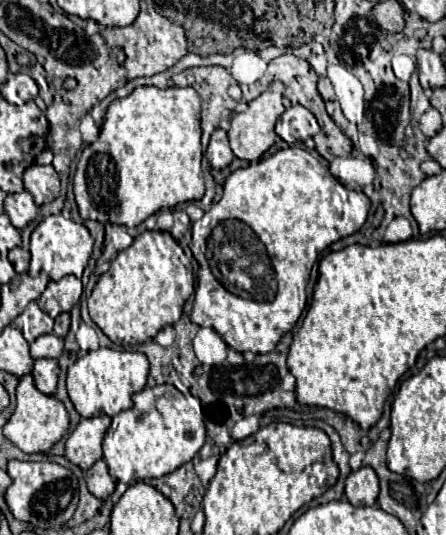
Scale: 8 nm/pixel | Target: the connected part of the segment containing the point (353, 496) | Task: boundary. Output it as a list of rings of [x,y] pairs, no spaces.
[[[362,466],[346,478],[344,494],[352,506],[374,506],[378,492],[378,476],[370,466]]]

